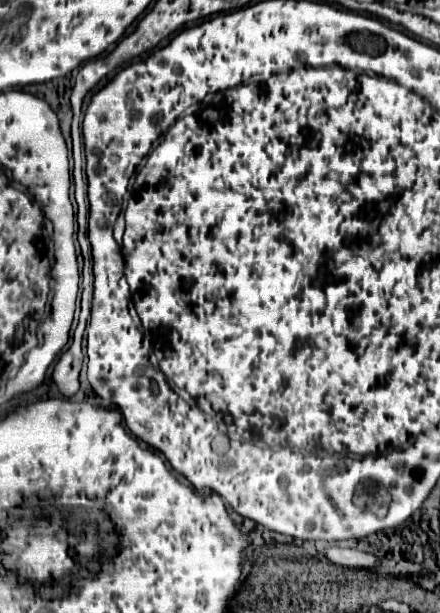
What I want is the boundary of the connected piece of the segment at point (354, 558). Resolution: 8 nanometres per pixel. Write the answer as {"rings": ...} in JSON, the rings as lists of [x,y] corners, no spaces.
{"rings":[[[327,548],[327,558],[339,566],[347,566],[347,568],[365,568],[371,570],[379,564],[379,558],[367,552],[359,552],[353,548]]]}

